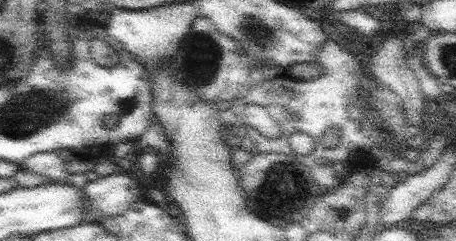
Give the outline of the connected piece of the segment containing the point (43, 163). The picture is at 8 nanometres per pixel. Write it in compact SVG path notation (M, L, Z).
M55 152L35 153L29 157L24 166L38 175L50 177L50 182L60 185L72 185L73 173L68 170L66 161Z

